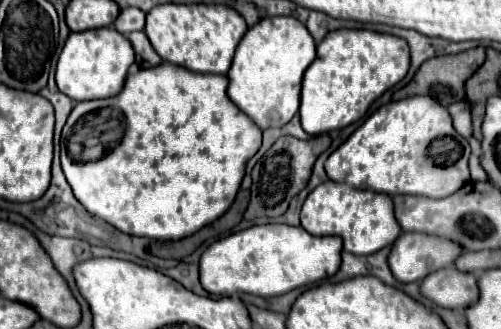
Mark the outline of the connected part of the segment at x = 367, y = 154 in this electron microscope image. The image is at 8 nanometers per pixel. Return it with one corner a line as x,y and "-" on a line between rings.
406,97
392,101
374,111
350,137
344,141
326,161
326,173
336,183
346,183
356,189
368,189
386,195
424,195
442,199
456,193
464,183
470,181
468,173
470,145
452,127
448,111
438,105
432,97

